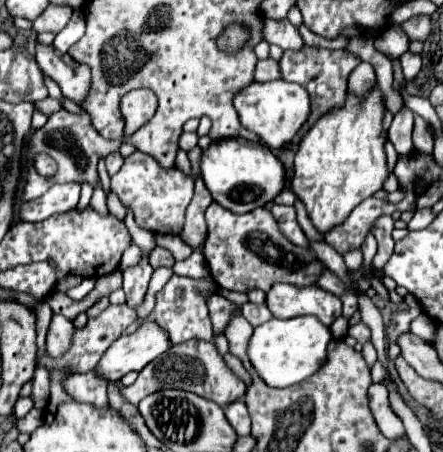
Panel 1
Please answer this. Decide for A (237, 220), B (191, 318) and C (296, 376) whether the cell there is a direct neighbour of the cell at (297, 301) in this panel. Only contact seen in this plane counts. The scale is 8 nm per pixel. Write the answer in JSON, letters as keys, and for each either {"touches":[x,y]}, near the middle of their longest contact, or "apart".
{"A":{"touches":[290,284]},"B":"apart","C":{"touches":[303,315]}}

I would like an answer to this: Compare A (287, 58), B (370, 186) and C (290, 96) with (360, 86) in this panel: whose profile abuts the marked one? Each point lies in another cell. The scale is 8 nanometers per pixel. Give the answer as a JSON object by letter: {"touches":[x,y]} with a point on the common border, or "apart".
{"A":{"touches":[349,75]},"B":{"touches":[362,93]},"C":"apart"}

